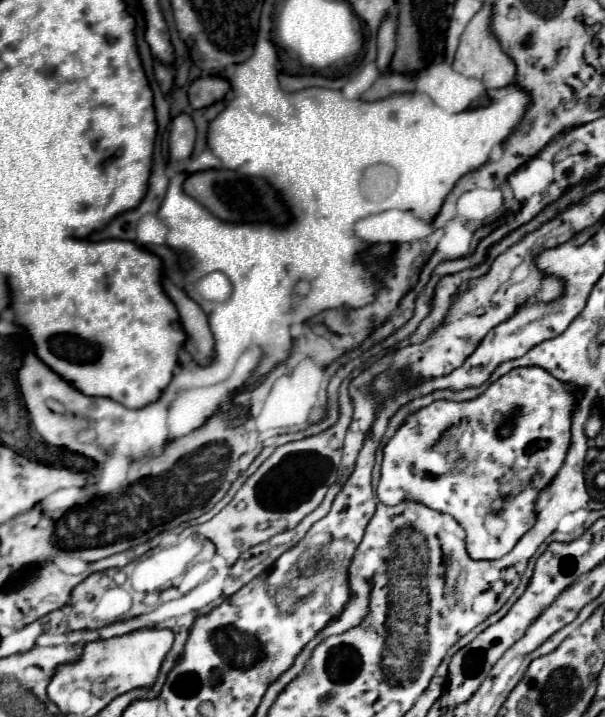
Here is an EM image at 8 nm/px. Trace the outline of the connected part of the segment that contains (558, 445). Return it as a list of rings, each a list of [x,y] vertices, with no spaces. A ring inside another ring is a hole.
[[[540,367],[512,369],[474,401],[436,401],[410,415],[404,427],[400,427],[392,441],[384,447],[378,499],[384,505],[398,505],[406,499],[406,495],[402,497],[404,491],[410,499],[420,501],[430,509],[450,513],[466,531],[468,555],[472,559],[500,559],[512,551],[518,539],[534,525],[534,501],[564,463],[570,447],[572,407],[574,393]],[[458,421],[466,421],[466,429],[456,445],[460,453],[458,465],[450,463],[440,453],[424,457],[424,453],[430,451]],[[506,423],[512,423],[512,433],[508,437],[500,437],[500,427]],[[472,455],[478,455],[478,459],[472,461]],[[514,467],[536,469],[536,473],[526,489],[514,497],[518,499],[518,509],[510,509],[510,517],[504,519],[508,501],[498,495],[498,485],[500,477]],[[488,513],[494,513],[504,523],[498,535],[486,529]]]

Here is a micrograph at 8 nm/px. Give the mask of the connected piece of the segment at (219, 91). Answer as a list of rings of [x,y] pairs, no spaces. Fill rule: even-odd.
[[[206,75],[196,79],[190,85],[188,97],[190,97],[190,105],[194,109],[204,109],[210,107],[212,103],[224,99],[224,95],[230,91],[230,83],[220,77],[220,75]]]

